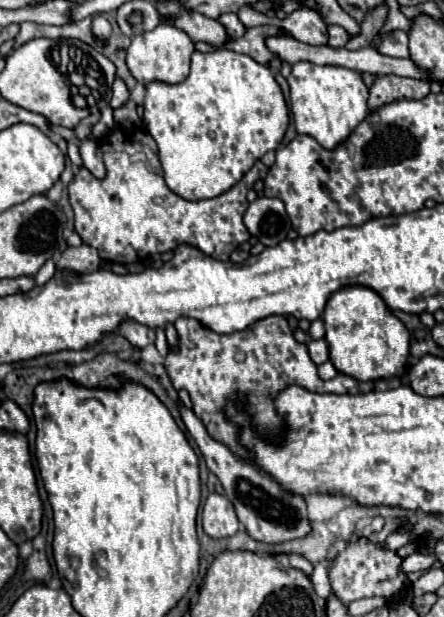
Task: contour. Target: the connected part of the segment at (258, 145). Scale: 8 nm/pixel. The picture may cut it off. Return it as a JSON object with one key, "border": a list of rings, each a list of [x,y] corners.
{"border":[[[232,50],[194,52],[190,76],[174,86],[164,82],[150,82],[146,86],[144,120],[148,132],[158,144],[158,158],[162,162],[166,184],[172,192],[186,200],[216,198],[230,190],[268,150],[276,150],[288,128],[288,106],[272,72],[246,54]]]}

